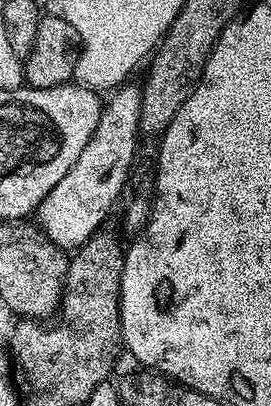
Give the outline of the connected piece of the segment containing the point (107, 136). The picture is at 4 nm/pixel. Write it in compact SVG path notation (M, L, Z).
M138 86L123 87L120 91L112 93L111 100L106 100L103 103L103 112L89 145L85 145L85 149L81 153L81 157L77 157L73 169L69 169L69 173L65 173L65 177L61 177L61 181L57 181L57 185L53 185L53 189L43 198L39 206L37 227L46 235L48 241L57 243L64 249L78 249L82 243L89 241L89 237L94 231L100 230L106 224L103 222L106 221L111 206L118 201L122 191L124 194L125 188L128 186L128 176L131 173L132 163L135 162L137 144L141 139L139 114L142 108L143 93Z

